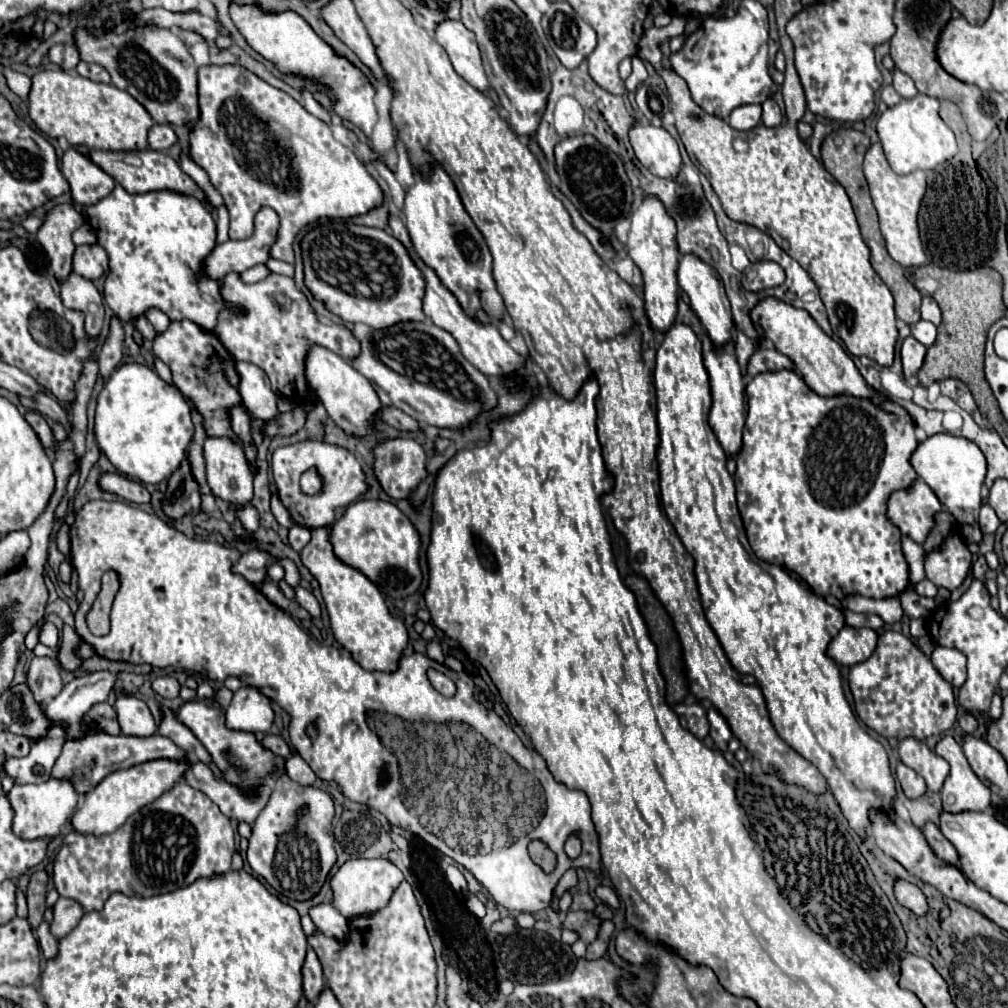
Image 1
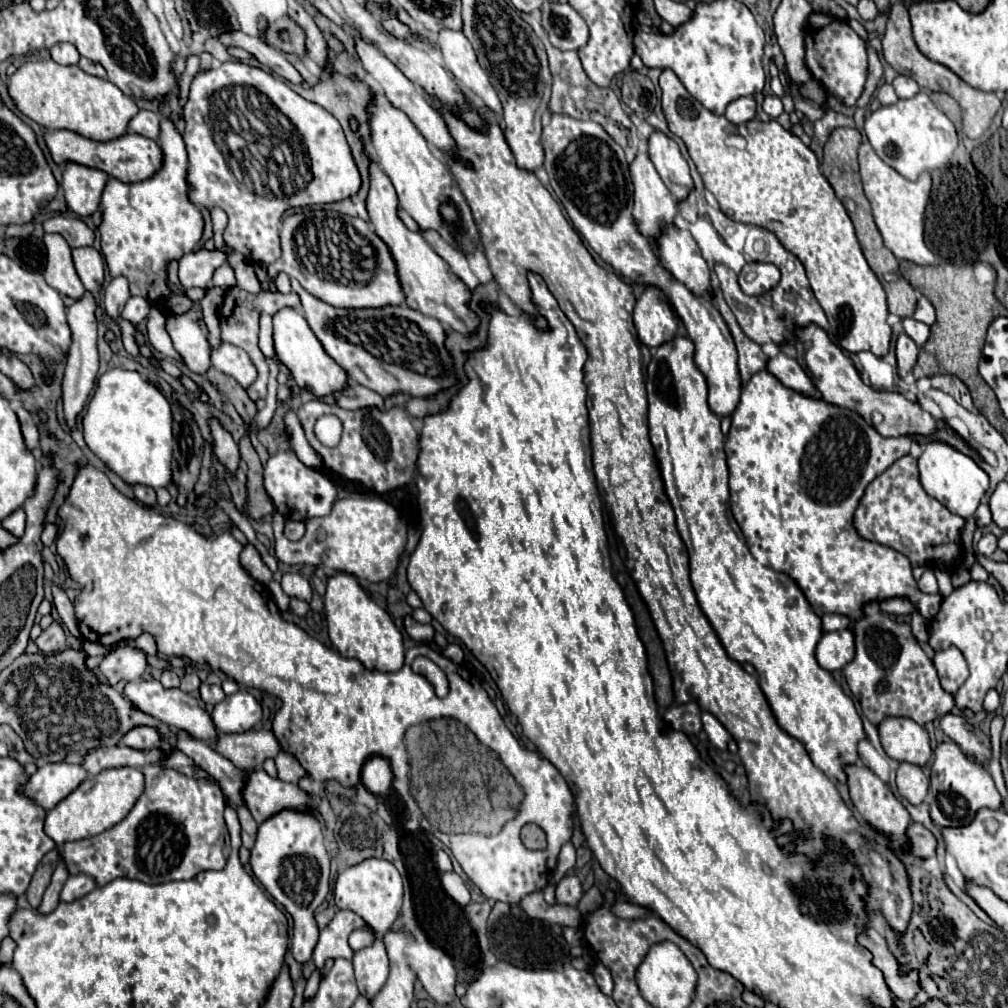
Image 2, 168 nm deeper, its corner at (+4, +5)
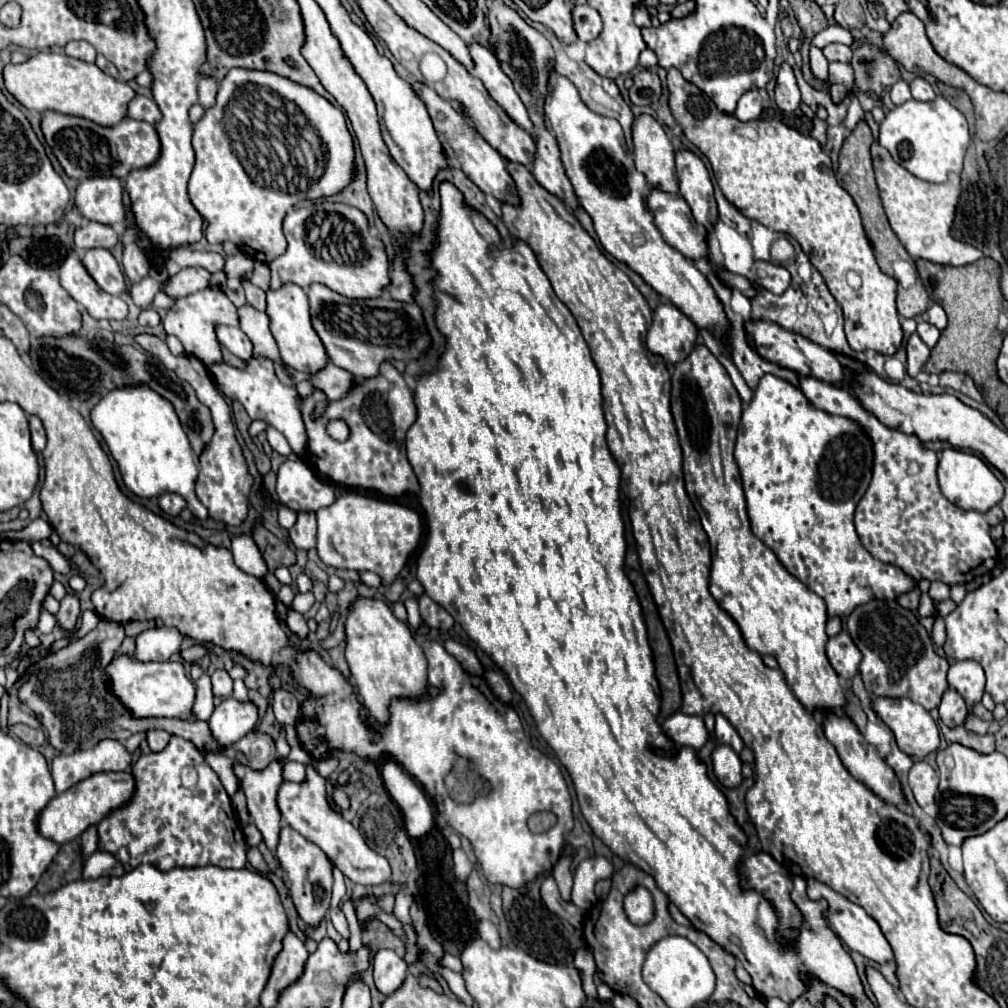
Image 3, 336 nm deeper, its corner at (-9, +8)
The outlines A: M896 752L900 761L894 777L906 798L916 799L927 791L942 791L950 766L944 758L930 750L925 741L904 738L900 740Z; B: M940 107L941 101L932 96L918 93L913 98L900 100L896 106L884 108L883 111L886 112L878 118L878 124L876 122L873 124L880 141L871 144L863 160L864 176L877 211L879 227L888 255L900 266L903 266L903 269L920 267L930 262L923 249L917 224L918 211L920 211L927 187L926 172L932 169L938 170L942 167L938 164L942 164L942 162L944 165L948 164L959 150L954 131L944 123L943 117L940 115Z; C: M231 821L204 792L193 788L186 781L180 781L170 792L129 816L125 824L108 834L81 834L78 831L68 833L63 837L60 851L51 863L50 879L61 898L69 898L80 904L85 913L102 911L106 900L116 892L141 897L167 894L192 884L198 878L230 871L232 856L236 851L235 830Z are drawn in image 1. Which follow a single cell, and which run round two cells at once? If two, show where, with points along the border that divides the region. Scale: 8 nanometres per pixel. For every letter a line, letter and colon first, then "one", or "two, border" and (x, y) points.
A: two, border (900, 761), (911, 767), (924, 780), (927, 790)
B: two, border (879, 141), (887, 162), (895, 171), (905, 174), (915, 169), (921, 169), (925, 172)
C: one

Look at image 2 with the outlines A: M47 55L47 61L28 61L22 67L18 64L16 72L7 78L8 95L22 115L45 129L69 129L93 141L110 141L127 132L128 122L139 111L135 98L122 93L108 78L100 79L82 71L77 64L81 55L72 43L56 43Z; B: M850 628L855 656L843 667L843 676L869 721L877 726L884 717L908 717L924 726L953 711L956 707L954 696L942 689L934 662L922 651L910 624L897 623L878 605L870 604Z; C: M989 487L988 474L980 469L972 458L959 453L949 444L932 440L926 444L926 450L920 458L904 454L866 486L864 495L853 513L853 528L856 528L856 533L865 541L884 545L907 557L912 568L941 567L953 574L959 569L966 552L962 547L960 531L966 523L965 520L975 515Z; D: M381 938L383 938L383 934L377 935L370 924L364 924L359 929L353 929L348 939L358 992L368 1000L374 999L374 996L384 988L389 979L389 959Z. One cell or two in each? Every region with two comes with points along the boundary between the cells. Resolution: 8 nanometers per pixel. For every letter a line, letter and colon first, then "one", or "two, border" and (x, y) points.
A: two, border (48, 57), (64, 65), (77, 64)
B: one
C: two, border (918, 459), (916, 463), (918, 480), (921, 486), (949, 510), (965, 519)
D: two, border (378, 935), (372, 944), (352, 953)

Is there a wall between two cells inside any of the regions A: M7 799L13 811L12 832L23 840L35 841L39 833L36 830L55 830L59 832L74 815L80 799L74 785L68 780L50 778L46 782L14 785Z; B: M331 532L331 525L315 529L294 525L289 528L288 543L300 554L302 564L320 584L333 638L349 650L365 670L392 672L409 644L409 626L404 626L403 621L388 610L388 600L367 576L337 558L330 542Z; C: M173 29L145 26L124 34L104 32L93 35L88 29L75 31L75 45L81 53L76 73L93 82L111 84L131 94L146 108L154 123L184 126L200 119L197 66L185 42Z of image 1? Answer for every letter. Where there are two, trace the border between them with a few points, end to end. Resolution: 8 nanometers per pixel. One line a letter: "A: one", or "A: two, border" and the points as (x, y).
A: one
B: two, border (311, 529), (309, 540), (298, 552)
C: two, border (81, 61), (94, 62), (101, 65), (109, 75), (111, 82)

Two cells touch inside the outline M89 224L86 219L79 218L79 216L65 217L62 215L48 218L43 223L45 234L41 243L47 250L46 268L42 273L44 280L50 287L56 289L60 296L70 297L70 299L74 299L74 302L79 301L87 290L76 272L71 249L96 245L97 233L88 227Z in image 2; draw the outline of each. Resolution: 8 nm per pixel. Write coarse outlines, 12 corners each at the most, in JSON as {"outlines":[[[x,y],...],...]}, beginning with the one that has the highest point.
{"outlines":[[[58,215],[43,223],[45,233],[64,237],[71,249],[96,245],[86,219]],[[45,233],[44,280],[79,301],[87,290],[64,237]]]}

